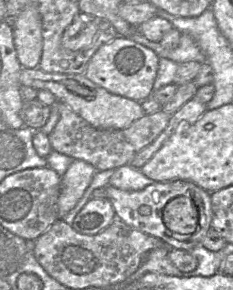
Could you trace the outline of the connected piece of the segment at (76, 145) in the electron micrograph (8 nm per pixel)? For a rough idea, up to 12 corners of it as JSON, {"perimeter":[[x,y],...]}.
{"perimeter":[[63,102],[52,150],[98,171],[129,164],[166,128],[161,109],[99,129]]}

